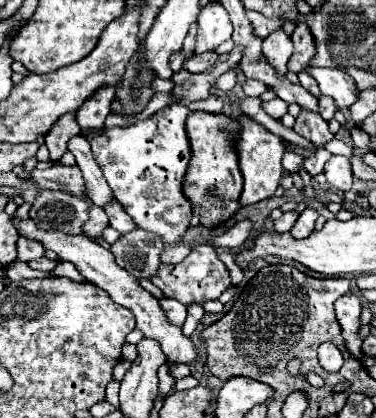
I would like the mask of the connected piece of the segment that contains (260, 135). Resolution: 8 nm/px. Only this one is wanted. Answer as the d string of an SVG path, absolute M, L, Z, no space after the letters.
M238 116L236 122L242 126L242 130L238 132L236 138L236 154L238 154L238 166L244 178L244 188L242 188L242 196L240 196L240 204L248 206L248 204L256 204L260 200L270 198L282 178L282 156L284 156L284 144L282 138L268 132L264 126L256 124L252 118L248 116Z

